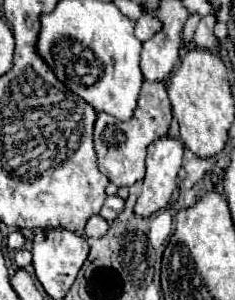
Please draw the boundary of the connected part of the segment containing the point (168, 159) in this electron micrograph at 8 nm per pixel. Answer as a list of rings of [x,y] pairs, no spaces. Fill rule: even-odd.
[[[174,136],[156,138],[148,146],[146,176],[134,212],[142,218],[168,206],[174,188],[178,186],[178,172],[182,168],[184,144]]]

